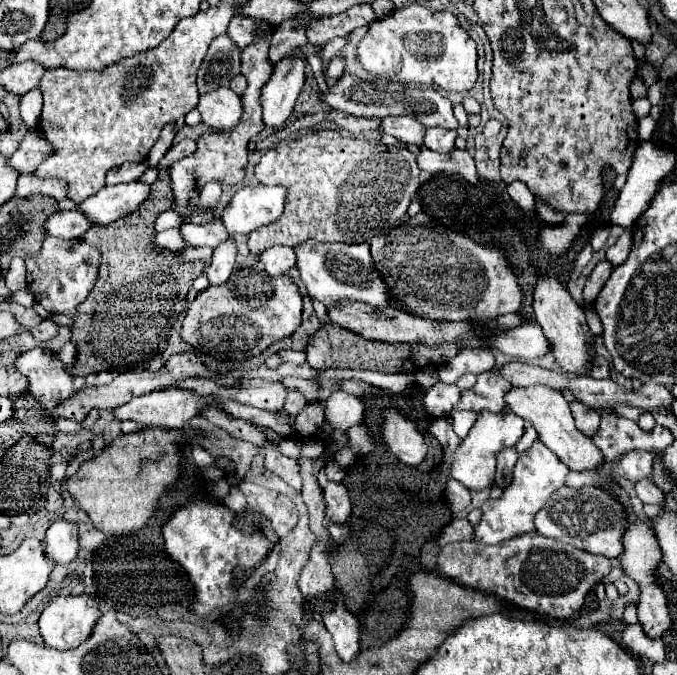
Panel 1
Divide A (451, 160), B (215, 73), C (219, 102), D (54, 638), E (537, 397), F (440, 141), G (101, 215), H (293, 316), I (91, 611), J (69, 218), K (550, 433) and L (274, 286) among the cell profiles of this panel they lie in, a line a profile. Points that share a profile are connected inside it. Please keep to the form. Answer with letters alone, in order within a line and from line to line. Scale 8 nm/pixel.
A
B
C
D I
E K
F
G
H L
J

